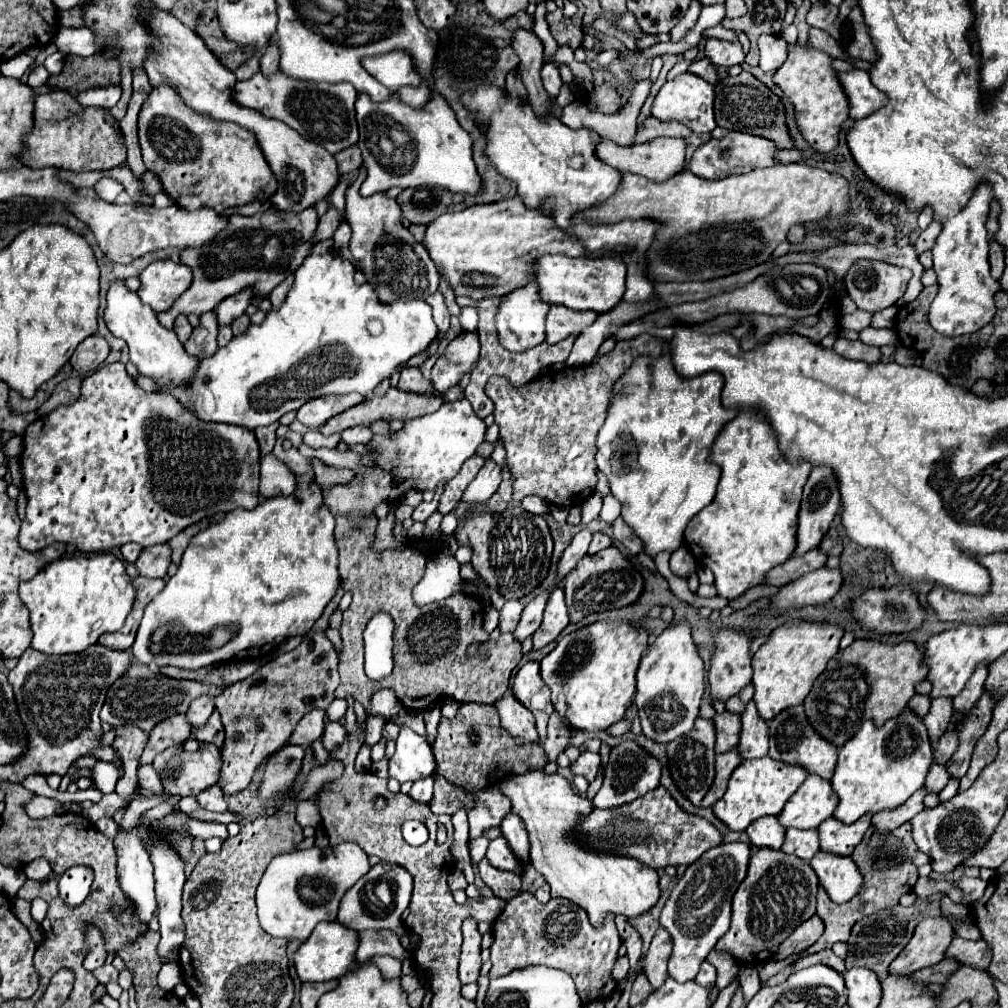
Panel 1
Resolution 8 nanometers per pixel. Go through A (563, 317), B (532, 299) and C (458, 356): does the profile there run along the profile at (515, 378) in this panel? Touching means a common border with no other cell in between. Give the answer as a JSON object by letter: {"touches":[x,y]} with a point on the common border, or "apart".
{"A":{"touches":[559,341]},"B":{"touches":[498,338]},"C":{"touches":[480,351]}}

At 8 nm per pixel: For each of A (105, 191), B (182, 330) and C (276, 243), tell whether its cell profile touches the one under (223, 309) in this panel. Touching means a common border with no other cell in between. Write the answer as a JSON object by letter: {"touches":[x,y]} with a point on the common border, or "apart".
{"A":"apart","B":"apart","C":{"touches":[237,293]}}

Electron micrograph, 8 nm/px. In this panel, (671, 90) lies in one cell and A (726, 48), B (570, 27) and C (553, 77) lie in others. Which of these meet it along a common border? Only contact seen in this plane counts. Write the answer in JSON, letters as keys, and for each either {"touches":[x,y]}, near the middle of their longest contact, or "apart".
{"A":"apart","B":"apart","C":"apart"}

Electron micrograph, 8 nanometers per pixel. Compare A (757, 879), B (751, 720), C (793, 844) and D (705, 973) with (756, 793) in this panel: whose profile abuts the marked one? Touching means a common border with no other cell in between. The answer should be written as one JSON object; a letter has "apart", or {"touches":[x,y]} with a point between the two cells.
{"A":"apart","B":{"touches":[755,757]},"C":"apart","D":"apart"}

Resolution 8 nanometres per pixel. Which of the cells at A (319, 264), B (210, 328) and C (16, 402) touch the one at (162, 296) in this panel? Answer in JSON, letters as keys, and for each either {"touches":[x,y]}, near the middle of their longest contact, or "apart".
{"A":{"touches":[145,303]},"B":"apart","C":"apart"}

